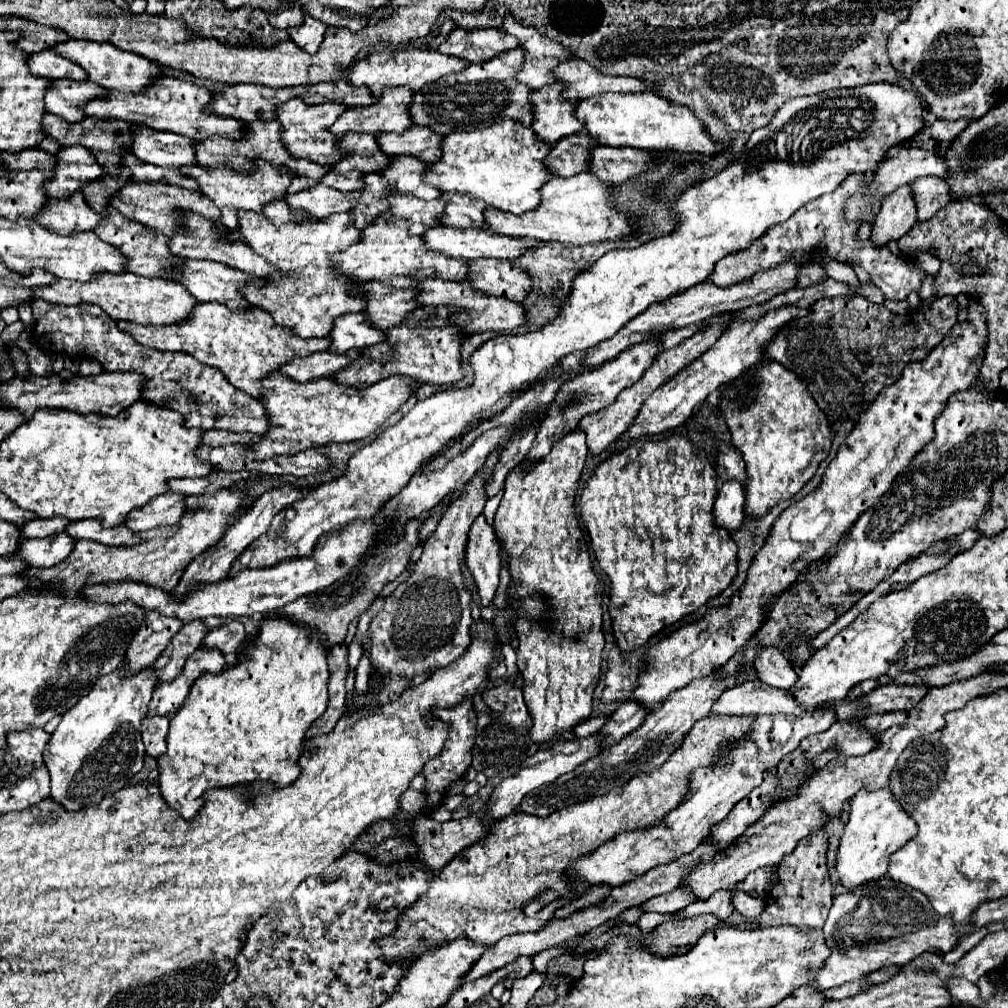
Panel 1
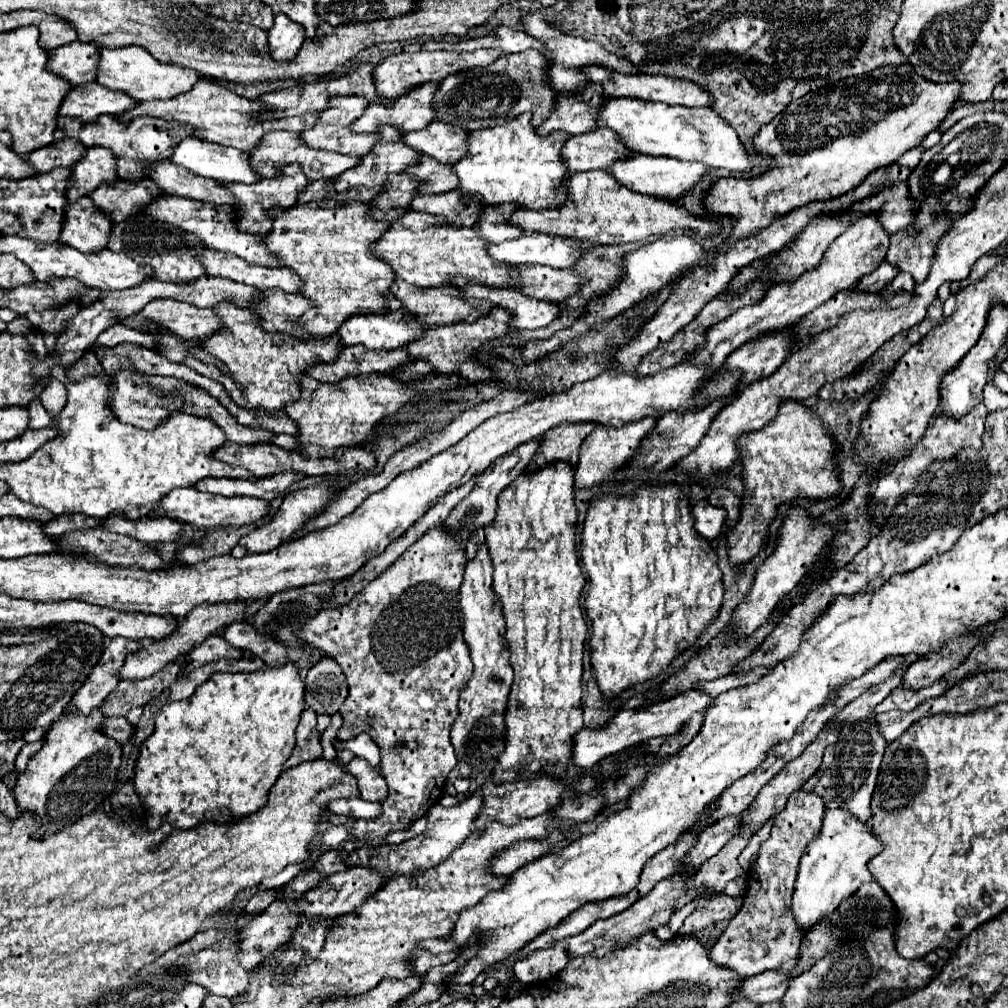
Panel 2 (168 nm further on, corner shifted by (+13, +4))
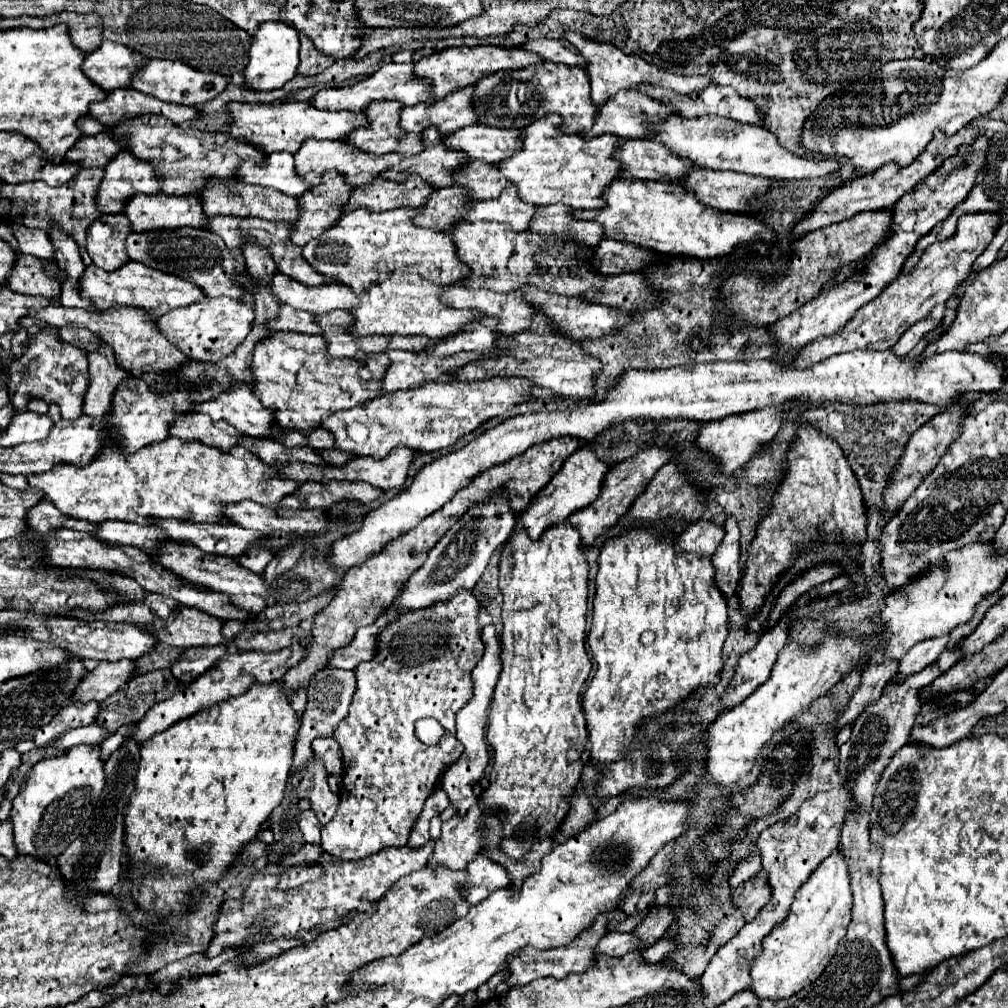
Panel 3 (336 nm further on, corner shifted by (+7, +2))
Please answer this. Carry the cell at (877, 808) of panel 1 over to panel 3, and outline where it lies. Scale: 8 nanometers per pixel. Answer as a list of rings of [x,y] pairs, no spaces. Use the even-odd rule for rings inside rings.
[[[835,850],[795,892],[787,920],[763,940],[763,952],[751,966],[751,990],[761,1000],[789,998],[791,994],[809,986],[825,970],[827,962],[837,950],[839,940],[845,934],[847,924],[851,922],[853,898],[849,882],[851,880],[845,854],[843,850]]]

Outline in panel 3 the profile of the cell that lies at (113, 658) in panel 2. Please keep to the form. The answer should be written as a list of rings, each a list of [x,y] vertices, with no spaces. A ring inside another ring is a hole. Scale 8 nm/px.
[[[91,700],[91,702],[69,702],[47,726],[39,728],[39,734],[35,734],[35,744],[37,748],[47,746],[53,738],[59,738],[61,734],[65,734],[71,728],[79,728],[79,726],[89,726],[95,722],[97,714],[101,710],[101,702]]]

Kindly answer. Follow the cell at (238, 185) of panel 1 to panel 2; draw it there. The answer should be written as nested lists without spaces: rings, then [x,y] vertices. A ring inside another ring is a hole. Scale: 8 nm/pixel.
[[[291,164],[289,168],[283,168],[283,172],[277,178],[271,180],[261,180],[257,184],[223,184],[225,188],[229,188],[239,204],[237,208],[237,228],[241,232],[249,232],[249,234],[261,234],[265,236],[265,232],[271,232],[273,228],[273,220],[269,216],[271,208],[293,208],[293,204],[297,204],[297,196],[307,188],[307,176],[303,174],[299,164]]]

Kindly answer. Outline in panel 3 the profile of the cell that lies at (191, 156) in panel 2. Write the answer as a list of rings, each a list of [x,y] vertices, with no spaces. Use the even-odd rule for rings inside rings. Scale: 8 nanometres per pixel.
[[[287,152],[267,154],[261,164],[255,164],[251,160],[239,162],[237,178],[247,184],[275,188],[287,196],[299,196],[303,194],[303,190],[309,190],[309,184],[305,184],[295,174],[293,154]]]

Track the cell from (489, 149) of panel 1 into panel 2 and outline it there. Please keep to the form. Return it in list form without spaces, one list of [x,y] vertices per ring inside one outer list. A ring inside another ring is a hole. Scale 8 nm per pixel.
[[[521,114],[503,126],[471,132],[469,154],[451,168],[459,176],[465,200],[473,194],[481,194],[485,204],[517,202],[529,210],[559,208],[567,200],[565,182],[569,178],[569,170],[561,156],[565,140],[569,140],[565,132],[551,132],[549,136],[535,134],[531,114]]]

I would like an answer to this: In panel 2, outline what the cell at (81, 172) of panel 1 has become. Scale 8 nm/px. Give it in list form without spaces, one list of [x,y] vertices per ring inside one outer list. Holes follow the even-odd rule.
[[[87,148],[83,160],[73,166],[73,176],[69,180],[67,200],[77,202],[81,196],[89,196],[101,184],[117,182],[115,156],[105,148]]]

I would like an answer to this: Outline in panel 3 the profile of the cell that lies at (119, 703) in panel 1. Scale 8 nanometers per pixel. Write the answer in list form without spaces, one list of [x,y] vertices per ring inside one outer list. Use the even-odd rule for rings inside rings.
[[[73,746],[69,752],[63,756],[55,758],[43,758],[37,762],[29,774],[25,776],[23,788],[13,800],[11,808],[11,822],[13,822],[13,832],[15,832],[15,844],[19,854],[31,854],[35,858],[43,858],[53,862],[63,854],[63,850],[79,836],[83,824],[89,820],[95,802],[99,800],[103,788],[105,788],[105,762],[101,760],[101,750],[99,746]]]

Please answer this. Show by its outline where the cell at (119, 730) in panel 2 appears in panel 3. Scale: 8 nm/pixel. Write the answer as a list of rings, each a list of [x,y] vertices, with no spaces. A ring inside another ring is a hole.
[[[93,722],[85,728],[69,730],[61,738],[55,738],[49,746],[53,746],[53,748],[71,748],[71,746],[79,746],[79,744],[101,744],[107,738],[107,734],[109,732],[101,724]]]

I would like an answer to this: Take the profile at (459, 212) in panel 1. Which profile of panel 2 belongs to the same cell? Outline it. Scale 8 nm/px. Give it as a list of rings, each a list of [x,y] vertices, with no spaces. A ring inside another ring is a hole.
[[[499,204],[499,206],[485,206],[475,230],[489,242],[505,242],[523,236],[519,228],[509,224],[509,216],[519,210],[519,204]]]

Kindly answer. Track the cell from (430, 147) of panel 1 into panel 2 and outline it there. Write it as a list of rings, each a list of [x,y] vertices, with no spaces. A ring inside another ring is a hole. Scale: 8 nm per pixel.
[[[431,122],[425,130],[407,132],[403,142],[421,154],[437,158],[441,164],[453,164],[465,154],[465,136],[469,136],[469,130],[461,126]]]

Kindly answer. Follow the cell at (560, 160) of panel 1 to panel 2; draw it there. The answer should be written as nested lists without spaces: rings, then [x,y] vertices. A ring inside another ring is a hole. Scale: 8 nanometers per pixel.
[[[597,128],[587,134],[571,136],[563,146],[563,156],[569,172],[609,170],[617,160],[633,156],[633,150],[625,148],[613,130]]]

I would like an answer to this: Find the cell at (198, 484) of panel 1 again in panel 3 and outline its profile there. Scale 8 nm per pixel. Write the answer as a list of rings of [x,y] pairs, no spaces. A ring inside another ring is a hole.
[[[331,480],[329,484],[315,484],[315,482],[303,482],[293,494],[285,496],[279,506],[289,508],[329,508],[331,504],[353,498],[363,504],[373,502],[381,494],[379,488],[373,488],[363,482],[339,482]]]

